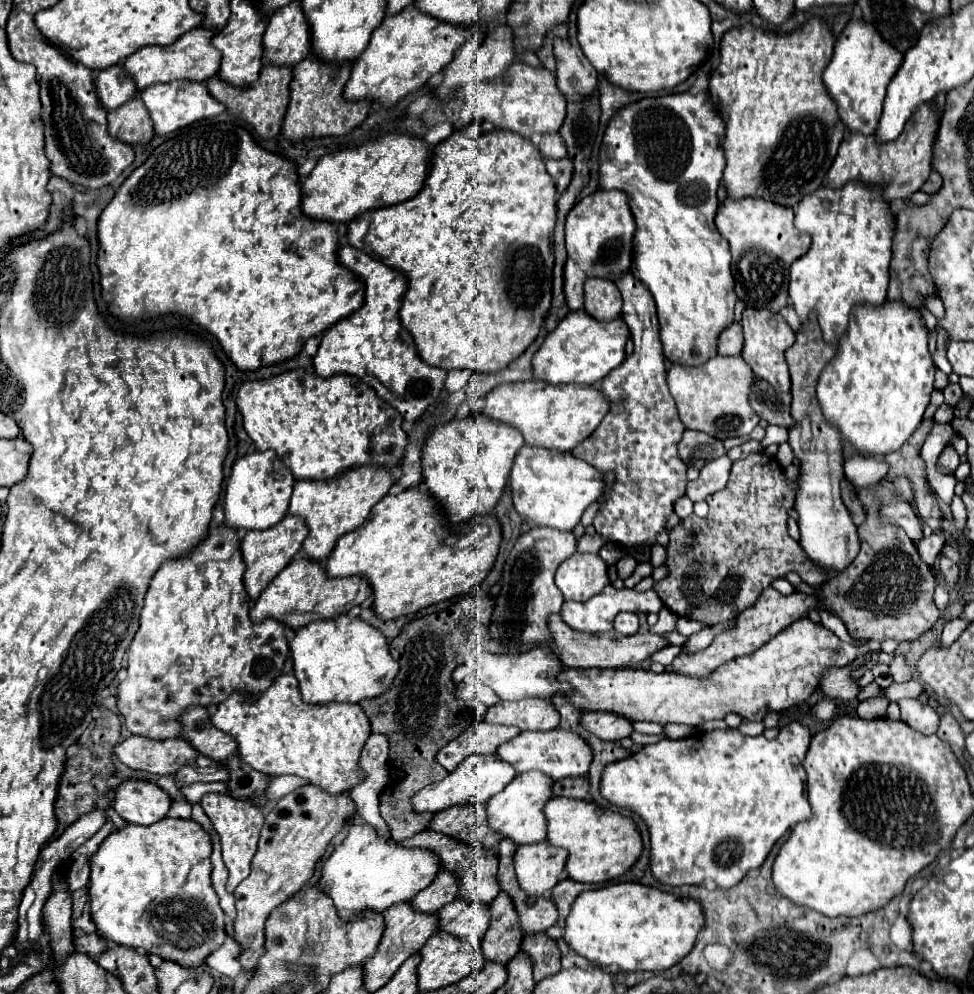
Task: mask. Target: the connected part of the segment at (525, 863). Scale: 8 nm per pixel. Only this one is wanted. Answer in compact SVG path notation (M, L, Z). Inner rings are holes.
M523 844L515 854L515 872L519 886L533 896L547 894L557 882L565 868L567 850L547 844Z

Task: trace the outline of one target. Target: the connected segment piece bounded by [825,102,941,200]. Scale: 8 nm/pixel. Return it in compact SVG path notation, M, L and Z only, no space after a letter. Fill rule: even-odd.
M931 102L923 104L923 108L915 110L915 116L907 120L907 128L899 134L897 140L891 144L879 144L875 134L863 136L851 132L839 146L837 158L827 174L827 186L841 188L849 180L863 180L865 184L885 184L883 196L887 200L895 198L909 198L913 192L921 190L925 180L931 174L931 158L933 158L933 142L939 130L941 108Z

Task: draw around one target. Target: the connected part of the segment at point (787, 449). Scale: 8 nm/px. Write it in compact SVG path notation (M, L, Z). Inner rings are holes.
M787 442L779 445L778 452L776 454L776 459L781 464L783 468L789 466L794 460L793 450Z

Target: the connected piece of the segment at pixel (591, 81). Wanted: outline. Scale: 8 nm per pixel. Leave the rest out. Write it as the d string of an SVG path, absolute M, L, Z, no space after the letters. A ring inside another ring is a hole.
M555 38L553 54L557 60L557 86L567 100L583 100L597 88L597 70L585 58L577 42Z

